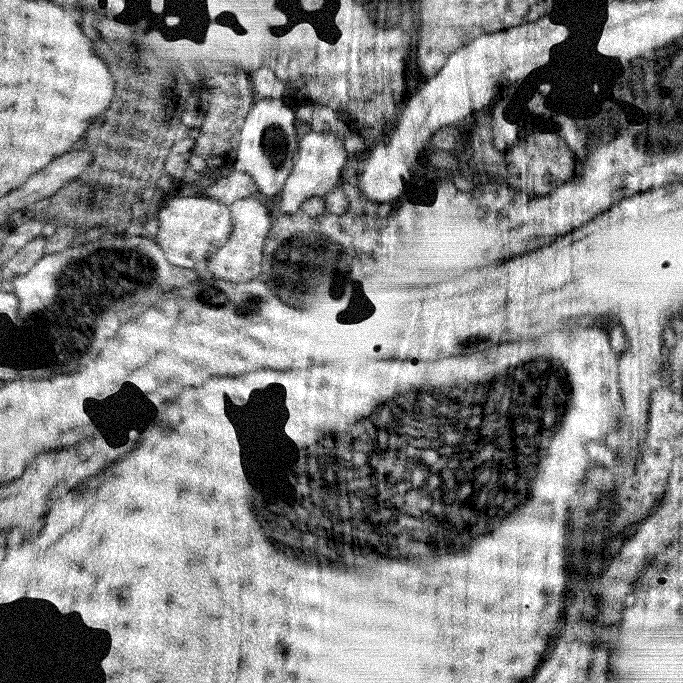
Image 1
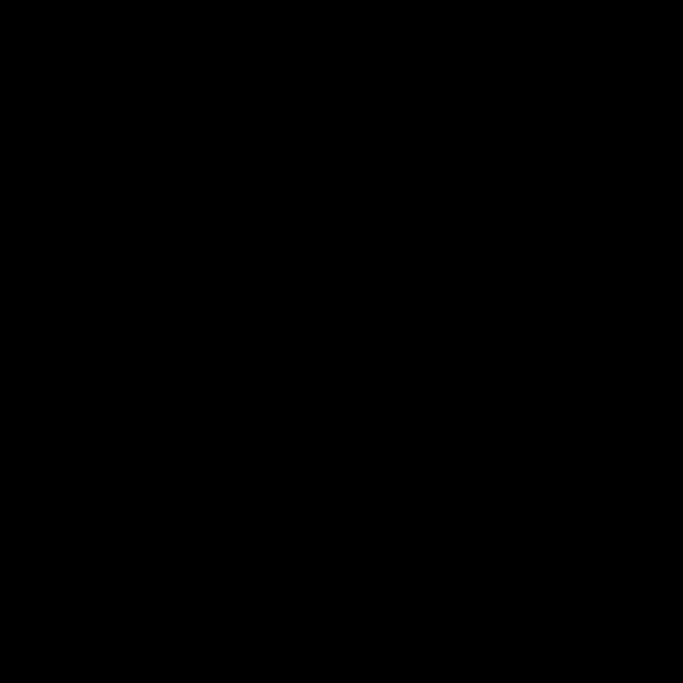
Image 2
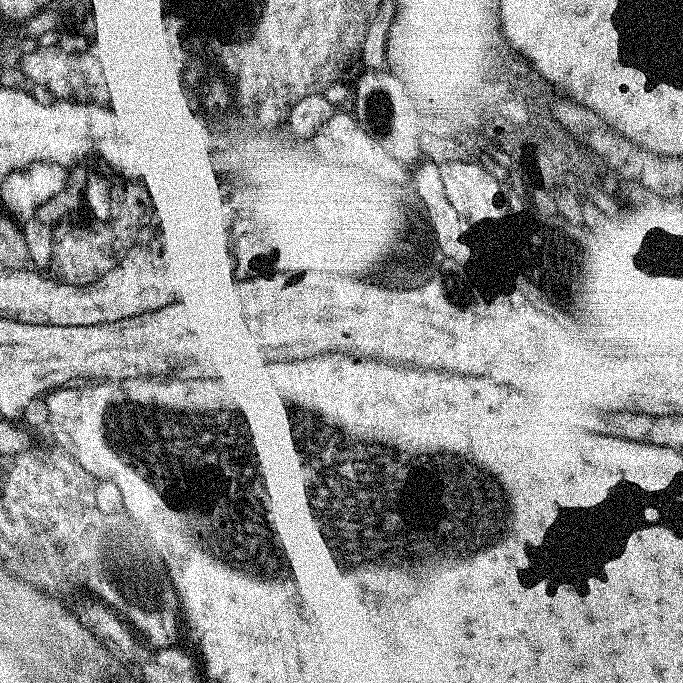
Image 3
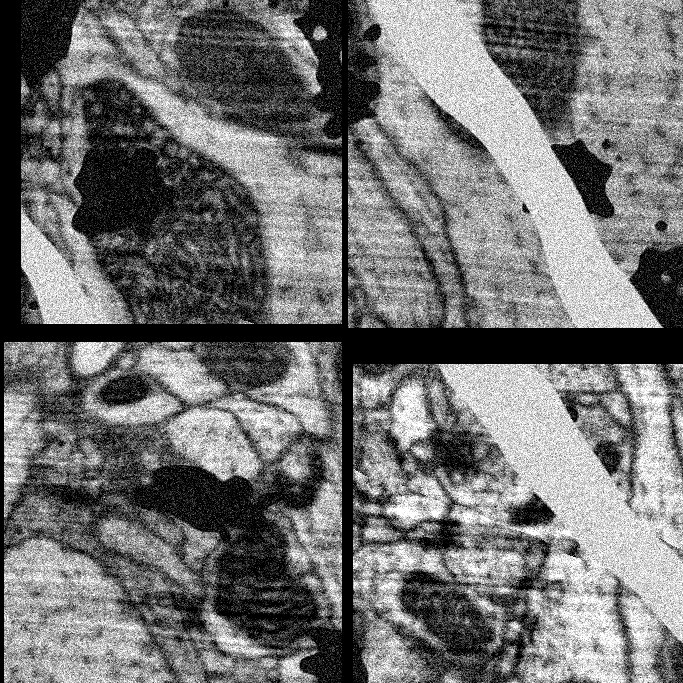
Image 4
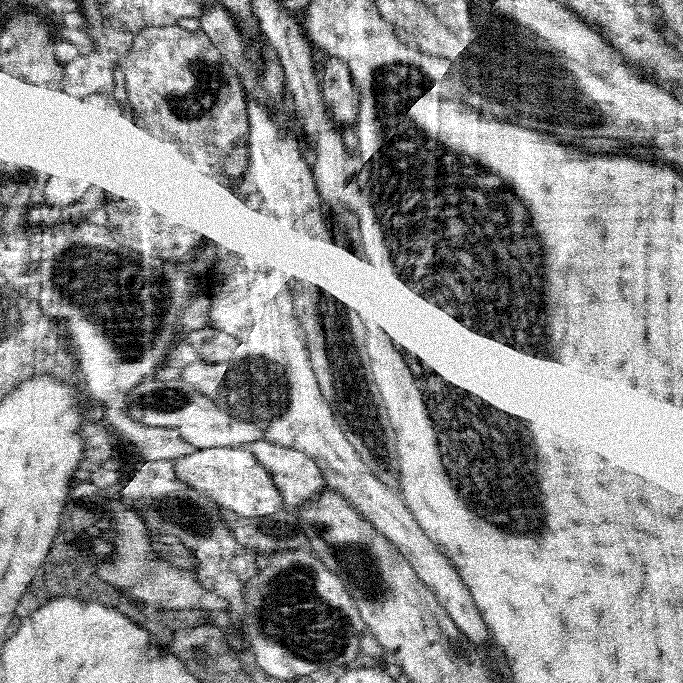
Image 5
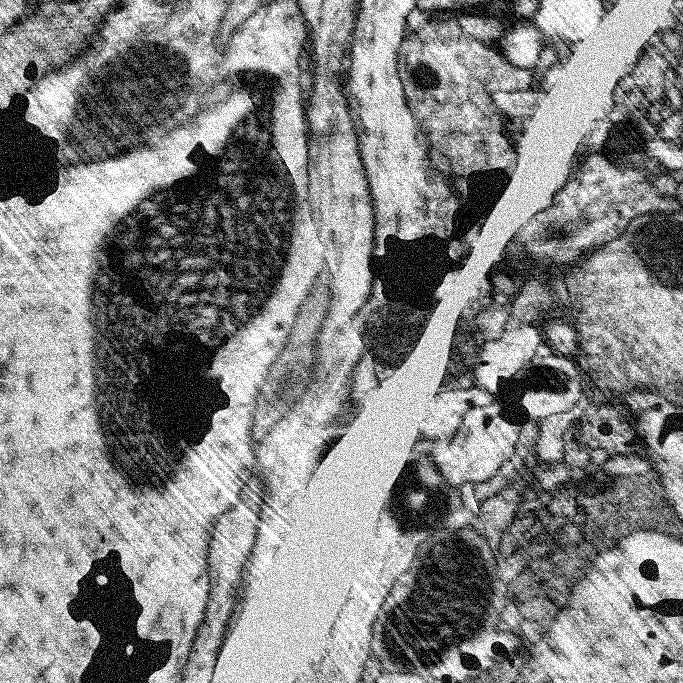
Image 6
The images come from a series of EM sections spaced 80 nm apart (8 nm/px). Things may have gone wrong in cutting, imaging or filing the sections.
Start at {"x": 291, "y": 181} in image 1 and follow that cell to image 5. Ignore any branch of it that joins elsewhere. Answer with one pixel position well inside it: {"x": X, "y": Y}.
{"x": 207, "y": 428}

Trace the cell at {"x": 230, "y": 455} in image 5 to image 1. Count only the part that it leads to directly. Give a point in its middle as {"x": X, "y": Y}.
{"x": 194, "y": 221}

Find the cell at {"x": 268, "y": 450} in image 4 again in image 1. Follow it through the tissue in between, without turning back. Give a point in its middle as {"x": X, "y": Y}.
{"x": 236, "y": 263}

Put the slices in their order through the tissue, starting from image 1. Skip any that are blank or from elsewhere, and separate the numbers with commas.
1, 3, 6, 4, 5

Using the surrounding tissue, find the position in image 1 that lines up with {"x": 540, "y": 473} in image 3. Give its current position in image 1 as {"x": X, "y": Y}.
{"x": 202, "y": 492}

